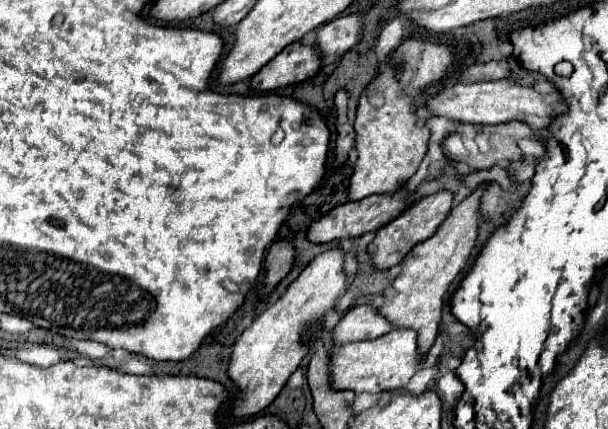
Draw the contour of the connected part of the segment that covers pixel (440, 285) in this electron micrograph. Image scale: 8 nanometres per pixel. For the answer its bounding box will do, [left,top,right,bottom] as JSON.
[380,190,484,350]

